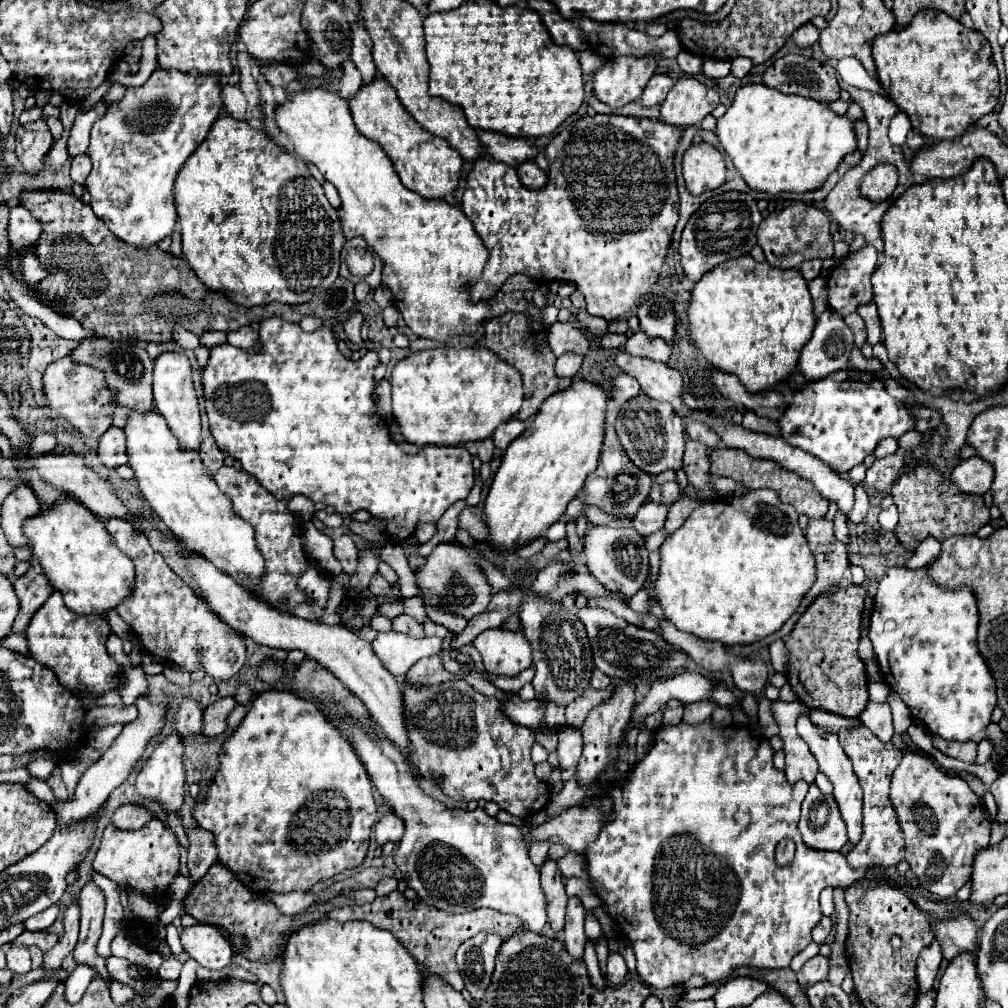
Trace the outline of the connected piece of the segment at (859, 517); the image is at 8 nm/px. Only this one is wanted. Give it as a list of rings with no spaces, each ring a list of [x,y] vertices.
[[[856,486],[856,504],[854,504],[854,508],[852,508],[850,520],[852,520],[854,524],[860,524],[860,522],[866,518],[868,508],[870,508],[870,500],[868,500],[866,490],[864,490],[862,486]]]

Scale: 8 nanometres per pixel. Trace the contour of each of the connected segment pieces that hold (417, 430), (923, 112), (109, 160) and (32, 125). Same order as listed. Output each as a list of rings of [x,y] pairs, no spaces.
[[[432,348],[410,352],[392,368],[392,414],[400,428],[400,434],[414,444],[462,444],[470,440],[490,438],[492,432],[504,422],[516,416],[522,406],[524,386],[522,374],[498,354],[488,348]]]
[[[920,10],[902,30],[890,30],[876,36],[872,42],[872,56],[876,62],[876,76],[886,96],[908,114],[912,128],[928,138],[944,140],[964,134],[978,118],[992,112],[998,102],[998,72],[992,62],[992,48],[986,36],[974,28],[966,28],[960,20],[946,12]]]
[[[156,68],[154,74],[138,88],[128,88],[126,96],[108,106],[104,118],[92,126],[90,146],[86,154],[92,158],[92,172],[86,178],[88,192],[92,196],[92,210],[102,218],[108,228],[124,242],[136,248],[156,246],[162,238],[170,236],[176,224],[176,208],[172,186],[178,168],[206,138],[210,124],[218,118],[222,108],[218,76],[194,76],[178,70]]]
[[[40,118],[36,122],[28,122],[16,132],[16,154],[24,166],[24,172],[36,174],[42,170],[42,156],[52,146],[54,138],[46,126],[46,120]]]

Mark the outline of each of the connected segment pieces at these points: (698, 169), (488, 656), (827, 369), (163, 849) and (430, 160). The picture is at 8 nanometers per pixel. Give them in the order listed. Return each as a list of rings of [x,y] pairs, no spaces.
[[[700,142],[700,144],[692,144],[684,156],[682,156],[682,174],[686,180],[686,188],[688,192],[702,194],[704,190],[714,190],[718,186],[722,186],[726,182],[726,164],[724,164],[724,156],[708,142]]]
[[[484,630],[474,638],[472,646],[480,652],[488,674],[516,676],[532,664],[532,650],[522,632]]]
[[[830,308],[818,318],[816,328],[808,344],[804,344],[798,360],[798,370],[806,380],[820,380],[832,372],[848,368],[850,350],[854,346],[852,330],[844,324],[838,312]]]
[[[152,818],[150,824],[132,832],[118,830],[108,824],[92,866],[96,872],[104,874],[120,886],[128,886],[136,892],[146,892],[154,900],[162,900],[166,898],[168,886],[180,868],[180,842],[172,828],[168,828],[158,818]]]
[[[376,76],[372,82],[364,84],[348,100],[348,106],[354,116],[356,128],[366,138],[378,142],[384,148],[406,188],[418,192],[424,198],[444,198],[458,186],[458,176],[462,168],[462,158],[458,150],[452,148],[444,138],[436,138],[424,132],[424,128],[420,128],[420,124],[416,124],[416,120],[408,116],[406,108],[396,96],[396,90],[384,78]]]

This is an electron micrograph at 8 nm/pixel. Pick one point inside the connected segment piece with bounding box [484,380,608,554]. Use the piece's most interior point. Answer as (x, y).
(542, 470)

